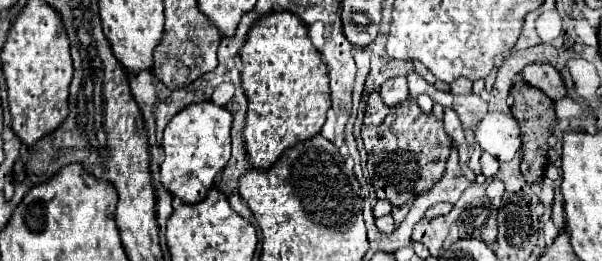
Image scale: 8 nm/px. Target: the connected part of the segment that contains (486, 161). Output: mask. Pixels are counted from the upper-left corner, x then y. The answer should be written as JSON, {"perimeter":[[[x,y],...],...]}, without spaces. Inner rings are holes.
{"perimeter":[[[482,152],[482,158],[480,158],[480,166],[482,166],[482,174],[486,176],[486,180],[494,178],[494,174],[498,172],[498,160],[486,152]]]}

